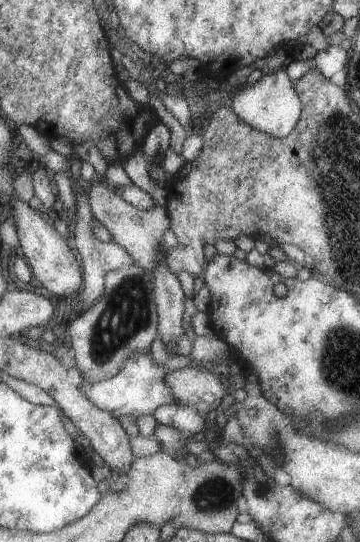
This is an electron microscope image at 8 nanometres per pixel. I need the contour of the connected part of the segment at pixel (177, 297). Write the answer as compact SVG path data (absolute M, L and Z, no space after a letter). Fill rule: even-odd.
M161 265L153 273L153 293L157 303L157 315L159 325L157 333L163 341L163 347L169 357L177 355L177 343L181 337L185 337L183 329L183 303L185 295L179 285L179 277L175 277L167 265Z

